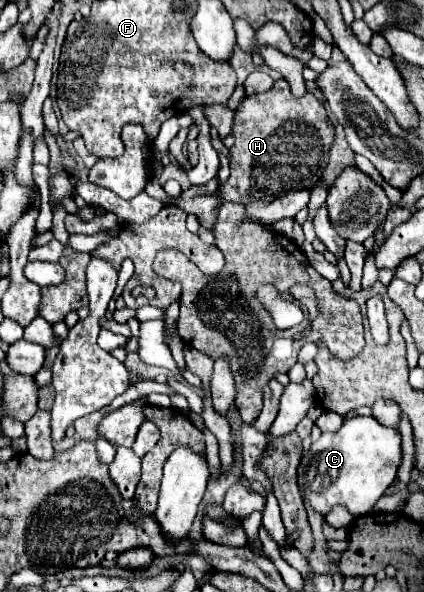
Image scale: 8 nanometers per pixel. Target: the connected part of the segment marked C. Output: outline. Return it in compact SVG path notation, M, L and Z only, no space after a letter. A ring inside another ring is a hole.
M372 416L346 418L338 432L324 432L320 440L314 442L312 448L306 452L298 468L298 486L300 490L306 492L306 498L310 500L312 508L322 514L326 514L332 506L342 504L354 516L366 516L372 510L372 506L384 496L388 486L392 486L392 482L396 480L400 462L402 462L402 436L396 428L382 426Z

